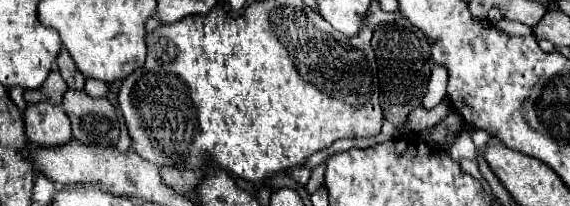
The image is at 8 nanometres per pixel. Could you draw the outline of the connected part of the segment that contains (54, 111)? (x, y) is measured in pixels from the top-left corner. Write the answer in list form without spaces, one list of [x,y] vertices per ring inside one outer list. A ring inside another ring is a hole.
[[[33,103],[23,111],[25,135],[35,145],[63,145],[71,139],[71,123],[61,105]]]

